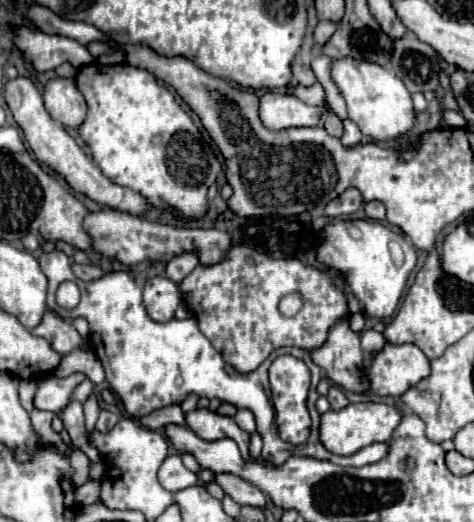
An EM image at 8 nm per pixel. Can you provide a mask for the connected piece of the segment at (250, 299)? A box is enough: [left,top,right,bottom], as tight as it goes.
[178,242,348,372]

